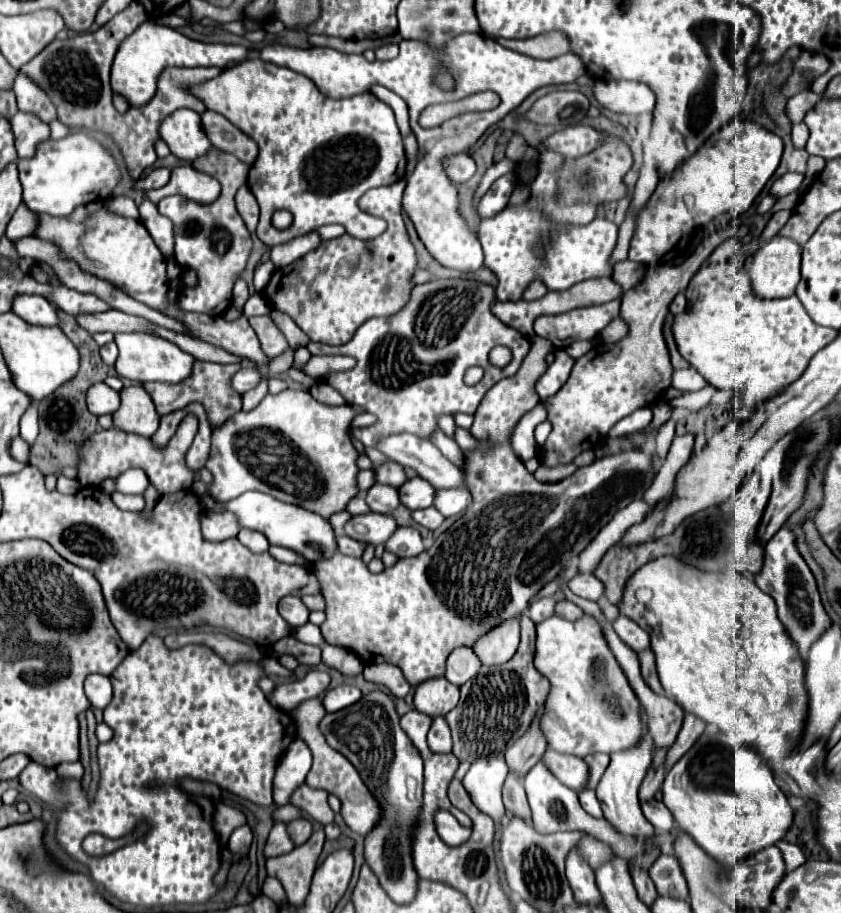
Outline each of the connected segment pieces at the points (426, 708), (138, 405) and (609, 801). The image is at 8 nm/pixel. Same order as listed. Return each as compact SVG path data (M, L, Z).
M433 678L415 688L413 708L431 718L445 716L459 702L459 688L447 682L447 678Z
M129 386L119 392L121 406L113 412L113 426L129 432L151 438L159 426L159 414L155 412L151 396L143 386Z
M645 734L645 738L633 750L617 752L617 754L611 756L611 764L605 770L605 774L603 774L603 778L601 778L599 786L597 786L597 800L601 802L605 818L623 836L649 838L649 840L655 836L655 828L641 814L639 798L637 798L637 792L639 792L639 786L641 786L641 782L645 778L645 772L651 766L651 752L653 752L653 740L651 740L649 734Z

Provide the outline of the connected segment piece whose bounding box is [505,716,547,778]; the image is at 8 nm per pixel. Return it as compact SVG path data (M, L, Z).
M539 716L533 720L533 726L525 738L519 738L505 752L505 762L509 772L519 774L521 778L539 762L541 754L547 750L547 742L539 730Z

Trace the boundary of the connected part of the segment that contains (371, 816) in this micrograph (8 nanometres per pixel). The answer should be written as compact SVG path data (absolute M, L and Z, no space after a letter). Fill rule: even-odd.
M319 698L305 700L303 706L299 706L291 712L291 716L295 720L295 726L297 726L297 736L301 740L305 740L305 744L309 746L309 750L313 754L313 766L311 766L305 782L311 788L321 788L321 790L327 790L329 794L335 794L341 800L341 816L345 812L345 824L353 832L365 836L375 826L375 822L379 820L381 810L377 808L377 802L369 794L369 790L365 790L365 784L361 782L361 778L359 778L357 770L353 768L353 764L345 756L341 756L337 750L327 746L325 738L321 738L321 732L315 730L315 724L323 718L323 714L326 714L326 712ZM309 702L313 702L313 706L309 706Z

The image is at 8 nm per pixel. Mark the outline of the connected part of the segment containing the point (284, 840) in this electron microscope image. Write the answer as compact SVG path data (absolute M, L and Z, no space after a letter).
M279 822L279 824L273 826L271 836L269 836L269 842L267 842L263 854L265 854L265 858L281 856L285 852L291 852L291 846L293 846L293 842L291 842L291 838L289 838L289 834L285 830L285 824Z

